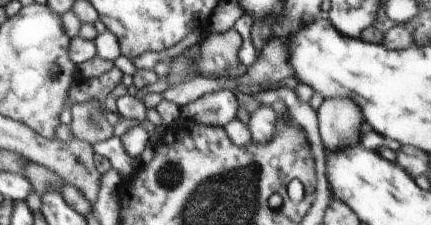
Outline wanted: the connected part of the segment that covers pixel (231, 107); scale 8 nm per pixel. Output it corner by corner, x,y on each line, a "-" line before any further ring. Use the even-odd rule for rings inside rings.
213,90
180,108
180,117
206,126
224,127
236,119
239,104
231,90

